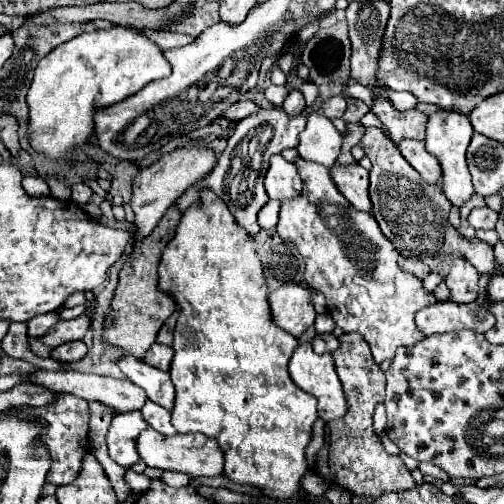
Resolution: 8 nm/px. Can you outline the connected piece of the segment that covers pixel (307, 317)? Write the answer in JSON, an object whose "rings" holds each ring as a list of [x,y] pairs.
{"rings":[[[285,284],[269,294],[275,324],[299,338],[315,322],[313,298],[303,284]]]}

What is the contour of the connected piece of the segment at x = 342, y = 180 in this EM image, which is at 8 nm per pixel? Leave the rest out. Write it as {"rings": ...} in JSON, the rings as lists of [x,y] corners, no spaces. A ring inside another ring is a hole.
{"rings":[[[357,162],[351,166],[331,166],[331,180],[335,182],[337,190],[349,200],[349,204],[361,212],[371,210],[369,202],[369,190],[367,190],[367,176],[369,172],[361,168]]]}

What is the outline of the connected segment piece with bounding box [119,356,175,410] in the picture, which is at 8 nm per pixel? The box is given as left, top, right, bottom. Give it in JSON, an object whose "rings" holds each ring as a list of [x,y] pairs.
{"rings":[[[123,356],[119,360],[121,372],[137,386],[145,390],[149,400],[163,406],[165,410],[173,410],[175,402],[175,388],[167,372],[159,372],[157,368],[151,368],[143,360],[135,360],[133,356]]]}

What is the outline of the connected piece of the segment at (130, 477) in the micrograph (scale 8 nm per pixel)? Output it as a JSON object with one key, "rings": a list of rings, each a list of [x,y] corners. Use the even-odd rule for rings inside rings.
{"rings":[[[131,468],[127,470],[127,484],[133,488],[133,492],[145,492],[151,486],[151,480],[145,474],[135,474]]]}

